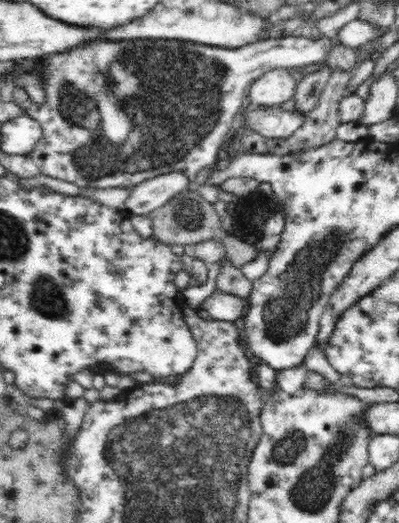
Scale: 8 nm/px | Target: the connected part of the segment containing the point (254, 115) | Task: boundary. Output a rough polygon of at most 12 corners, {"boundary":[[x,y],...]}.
{"boundary":[[278,107],[243,112],[247,127],[265,138],[289,138],[305,116]]}

